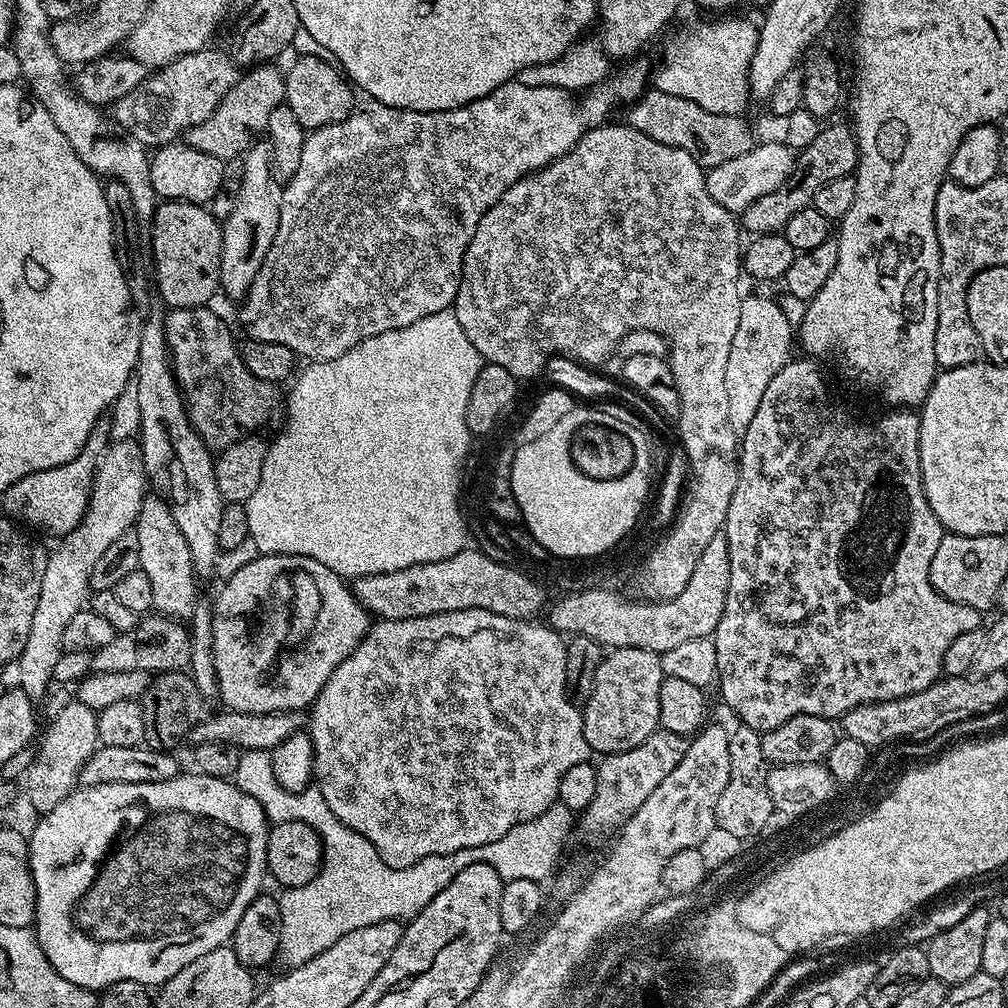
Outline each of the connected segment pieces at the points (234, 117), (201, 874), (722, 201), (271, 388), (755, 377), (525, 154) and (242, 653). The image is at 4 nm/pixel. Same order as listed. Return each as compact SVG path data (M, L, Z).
M256 66L245 71L226 98L222 98L214 114L188 131L186 142L190 147L202 150L221 162L229 162L235 156L236 159L243 157L244 151L251 148L257 137L267 129L270 114L284 103L284 72L272 67L276 66Z
M181 774L181 775L179 775L179 776L175 776L175 777L174 777L174 778L170 778L170 779L169 779L169 780L167 780L167 781L166 781L166 782L158 782L158 783L157 783L157 784L99 784L99 785L98 785L98 786L90 786L90 787L89 787L89 788L85 788L85 787L83 787L83 786L80 786L80 787L77 787L77 789L76 789L76 791L74 791L74 792L72 792L72 793L70 793L70 794L69 794L69 795L68 795L68 796L67 796L67 798L65 798L65 799L64 799L64 800L63 800L63 801L62 801L62 802L58 802L58 806L54 806L54 810L50 810L50 811L49 811L49 812L46 812L46 813L43 813L43 815L41 815L41 816L40 816L40 817L39 817L39 819L37 819L37 820L40 820L40 821L38 821L38 822L37 822L37 824L36 824L36 829L34 829L34 830L33 830L33 832L30 832L30 835L29 835L29 836L28 836L28 861L29 861L29 862L30 862L30 870L31 870L31 871L32 871L32 881L33 881L33 882L34 882L34 886L35 886L35 887L36 887L36 919L35 919L35 921L34 921L34 931L35 931L35 933L36 933L36 941L37 941L37 942L38 942L38 946L39 946L39 947L40 947L40 949L41 949L41 950L42 950L42 954L46 954L46 958L47 958L47 959L48 959L48 961L49 961L49 962L50 962L50 966L54 966L54 970L58 970L58 974L59 974L59 975L60 975L60 976L61 976L61 977L62 977L62 978L66 978L66 982L72 982L72 983L73 983L73 984L74 984L74 986L82 986L82 987L83 987L83 988L90 988L90 989L93 989L93 990L103 990L103 989L105 989L105 988L108 988L108 987L109 987L109 986L110 986L110 985L111 985L111 984L113 984L113 983L114 983L114 982L138 982L138 983L139 983L139 984L142 984L142 985L145 985L145 986L153 986L153 985L152 985L152 984L156 984L156 985L155 985L155 986L162 986L162 985L163 985L163 984L165 984L165 982L167 982L167 981L168 981L168 980L169 980L169 979L170 979L170 978L174 978L174 974L178 974L178 970L182 970L182 969L183 969L183 968L185 968L185 967L186 967L186 966L190 966L190 962L194 962L194 958L202 958L202 954L210 954L210 950L214 950L214 949L215 949L215 948L223 948L223 947L225 947L225 945L227 945L227 944L228 944L228 943L229 943L229 941L231 941L231 939L232 939L232 935L233 935L233 934L234 934L234 930L235 930L235 929L236 929L236 927L237 927L237 926L238 926L238 918L242 918L242 910L246 910L246 906L250 906L250 902L254 902L254 898L255 898L255 897L256 897L256 896L258 896L258 895L261 895L261 892L262 892L262 889L263 889L263 888L260 888L260 887L262 887L262 886L263 886L263 884L264 884L264 876L265 876L265 880L266 880L266 873L267 873L267 872L268 872L268 859L267 859L267 858L266 858L266 850L267 850L267 849L268 849L268 834L269 834L269 831L270 831L270 821L269 821L269 819L268 819L268 815L267 815L267 814L266 814L266 813L264 813L264 811L263 811L263 810L262 810L262 806L261 806L261 805L260 805L260 803L258 803L258 802L257 802L257 800L256 800L256 799L254 799L254 797L252 797L252 796L251 796L251 795L250 795L250 794L246 794L246 793L245 793L245 792L244 792L244 791L243 791L243 790L241 790L241 789L240 789L240 788L238 788L238 787L236 787L236 785L235 785L235 783L233 783L233 781L232 781L232 780L231 780L231 779L227 779L227 780L223 780L223 779L222 779L222 778L214 778L214 777L213 777L213 776L202 776L202 775L199 775L199 774L191 774L191 775L192 775L192 776L187 776L187 774Z
M760 142L746 154L738 154L738 158L730 158L730 162L722 162L707 169L708 193L710 198L714 198L714 202L718 202L718 206L730 213L739 214L746 210L746 206L750 206L750 202L758 202L758 198L770 194L770 190L778 190L778 186L782 186L782 182L790 178L795 164L793 149L787 148L783 142Z
M205 306L203 308L174 308L171 309L164 316L164 333L166 334L166 342L170 349L170 355L172 358L172 373L176 376L176 381L180 387L180 393L184 396L184 406L188 410L188 417L192 419L192 425L194 430L202 438L202 442L207 446L209 450L223 450L234 446L234 442L238 442L244 436L251 436L259 433L260 428L264 428L272 419L276 416L276 411L281 411L282 408L282 396L279 396L277 385L273 384L271 380L263 380L262 378L254 378L254 374L250 374L248 367L244 365L244 357L241 349L236 348L236 340L232 337L232 332L228 329L228 324L219 316L216 312L211 312L211 307Z
M762 296L745 297L740 304L738 329L726 362L726 398L729 399L731 430L742 434L757 414L758 405L778 370L791 359L794 326L785 312L772 300Z
M640 59L625 63L628 65L621 72L613 71L606 79L593 84L591 88L583 89L579 94L558 86L526 86L513 82L498 86L498 90L466 106L441 112L402 110L368 98L363 101L365 104L361 108L360 105L353 107L352 113L342 122L309 131L302 146L302 162L298 162L298 170L283 185L282 210L278 234L274 234L274 246L270 246L270 254L266 254L266 262L262 270L258 270L258 278L254 278L247 296L239 305L240 324L244 327L245 337L248 340L290 346L297 357L304 359L305 356L308 362L333 360L366 338L410 326L418 322L418 318L426 318L430 314L449 311L456 302L462 262L470 246L470 238L474 238L474 230L478 230L478 222L482 222L486 210L490 210L490 206L494 206L494 202L498 202L498 198L502 198L502 194L506 194L514 182L565 156L591 128L601 127L615 108L623 109L643 96L650 84L650 68L648 72L647 62Z
M260 554L256 560L246 563L228 580L223 581L222 589L214 596L213 614L213 658L214 670L217 671L217 686L219 688L219 703L225 709L246 714L270 714L271 712L290 712L304 710L313 704L326 686L326 678L334 674L338 665L347 658L351 652L362 642L370 627L370 614L356 600L351 587L346 583L345 577L339 576L334 570L322 566L322 562L314 562L314 558L305 556L269 556Z

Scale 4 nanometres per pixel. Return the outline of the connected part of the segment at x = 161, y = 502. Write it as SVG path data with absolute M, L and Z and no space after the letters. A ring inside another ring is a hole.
M156 494L146 495L137 516L135 530L138 534L139 571L150 578L154 594L153 609L159 615L171 617L175 621L187 621L198 597L198 577L190 558L190 546L186 546L186 538L182 530L178 530L178 522L174 522L167 500Z

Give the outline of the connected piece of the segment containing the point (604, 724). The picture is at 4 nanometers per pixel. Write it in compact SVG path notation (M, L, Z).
M618 648L609 651L598 666L594 690L582 705L584 737L593 753L607 754L630 750L660 728L658 690L665 675L657 653L641 648Z

